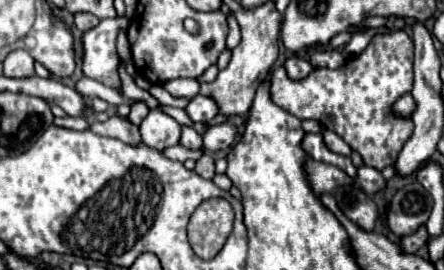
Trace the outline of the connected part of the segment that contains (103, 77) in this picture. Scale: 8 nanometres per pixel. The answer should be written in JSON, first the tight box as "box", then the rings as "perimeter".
{"box":[84,17,128,89],"perimeter":[[[128,17],[102,19],[94,29],[84,33],[84,73],[108,87],[120,89],[118,65],[120,57],[116,53],[118,31],[128,25]]]}

